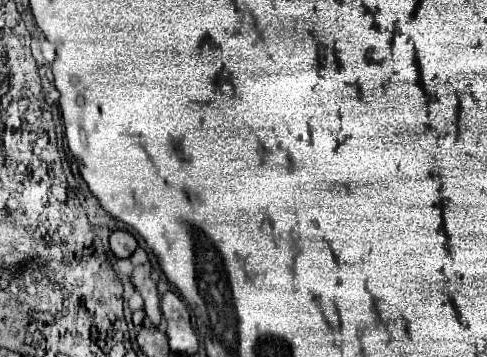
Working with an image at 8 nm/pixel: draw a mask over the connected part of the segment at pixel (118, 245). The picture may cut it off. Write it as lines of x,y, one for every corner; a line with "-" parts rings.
114,231
110,235
110,249
116,257
130,257
138,247
138,241
128,231

